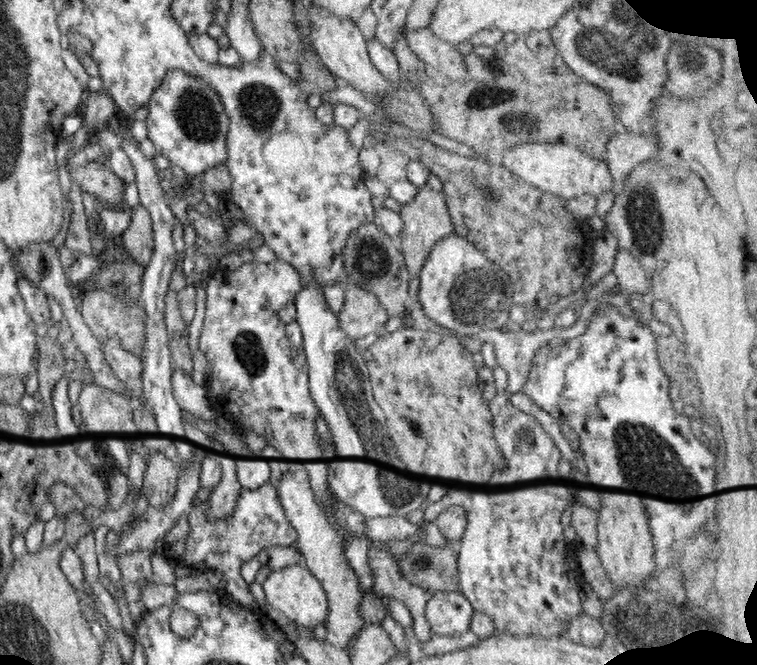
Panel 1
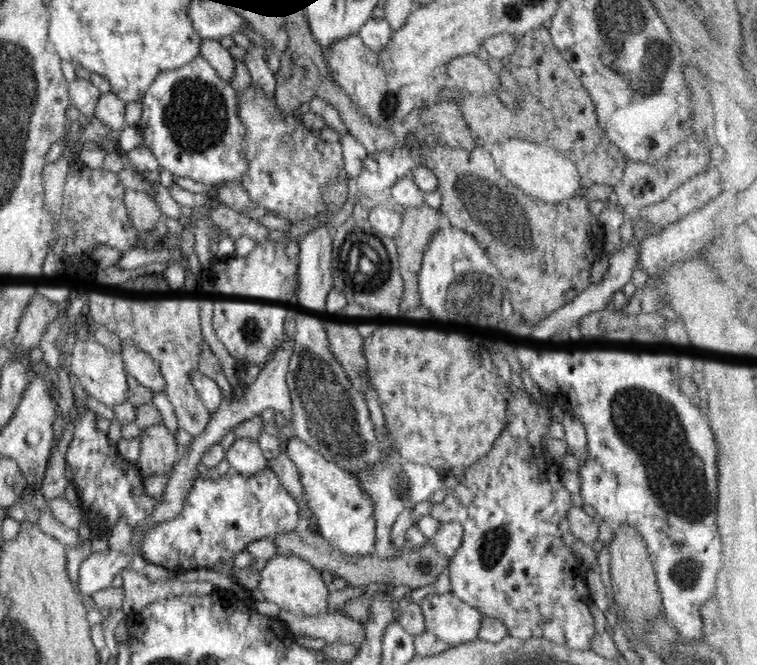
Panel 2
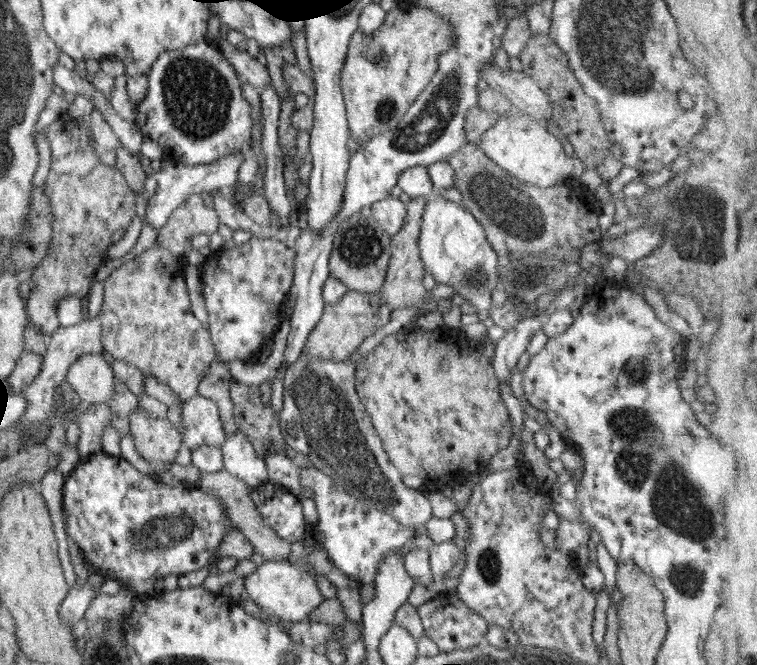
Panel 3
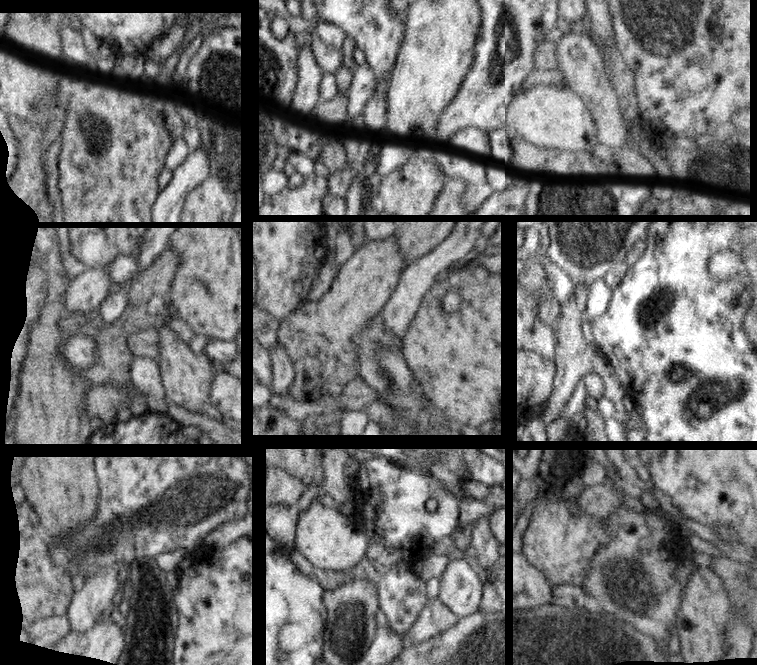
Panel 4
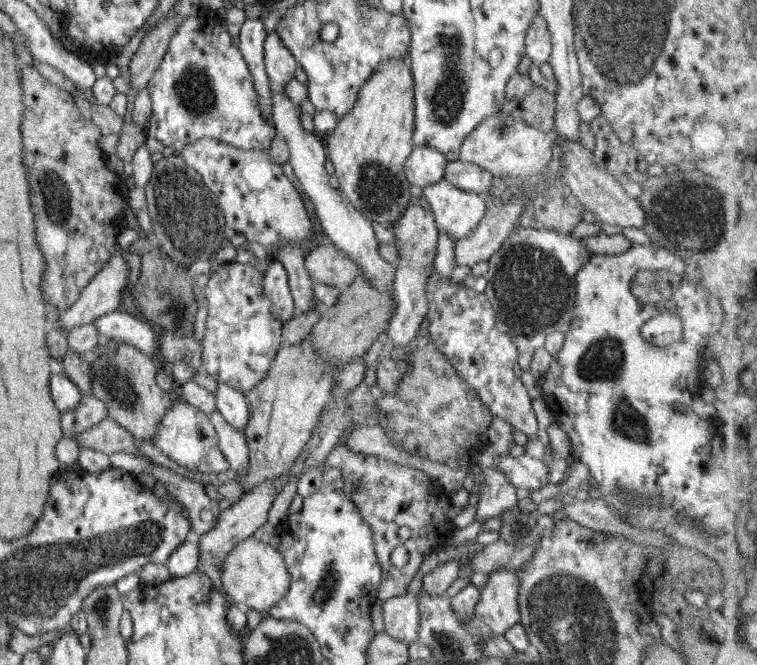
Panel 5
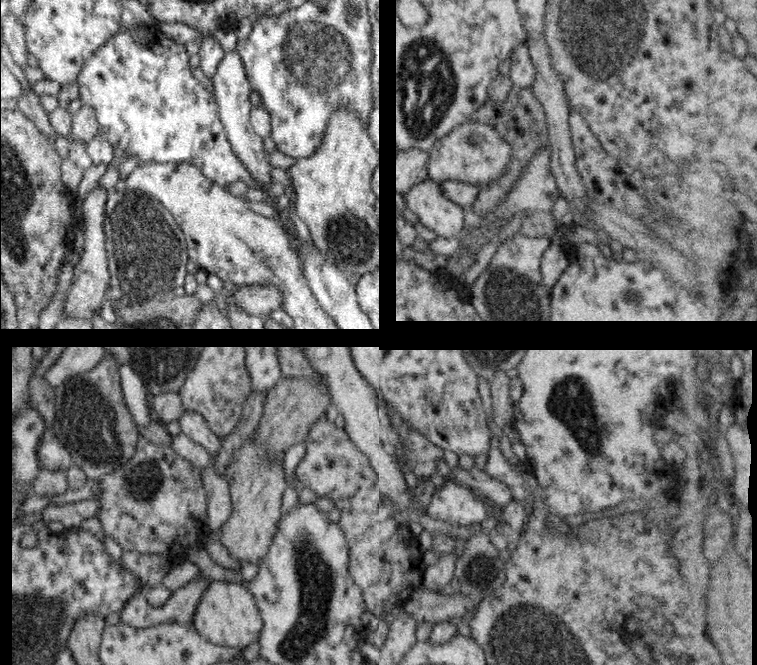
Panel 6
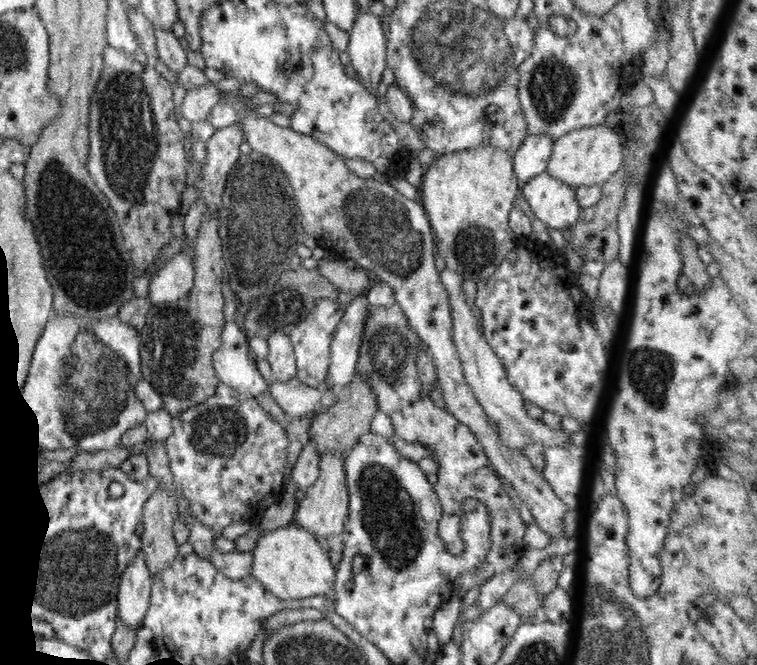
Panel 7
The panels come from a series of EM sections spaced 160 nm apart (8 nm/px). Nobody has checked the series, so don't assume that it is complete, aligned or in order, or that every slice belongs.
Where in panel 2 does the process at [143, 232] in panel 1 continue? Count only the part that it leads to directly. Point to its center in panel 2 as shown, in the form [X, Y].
[143, 212]

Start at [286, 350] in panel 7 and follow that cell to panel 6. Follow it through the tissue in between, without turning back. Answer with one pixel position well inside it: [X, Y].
[194, 426]

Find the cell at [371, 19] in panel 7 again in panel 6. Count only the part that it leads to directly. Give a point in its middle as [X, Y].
[232, 90]

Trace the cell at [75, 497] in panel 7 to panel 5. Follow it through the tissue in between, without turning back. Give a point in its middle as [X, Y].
[96, 527]

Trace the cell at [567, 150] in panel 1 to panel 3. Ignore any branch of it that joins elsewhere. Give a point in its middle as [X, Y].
[534, 156]

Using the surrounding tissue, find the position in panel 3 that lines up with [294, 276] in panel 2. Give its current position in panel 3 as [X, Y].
[295, 263]

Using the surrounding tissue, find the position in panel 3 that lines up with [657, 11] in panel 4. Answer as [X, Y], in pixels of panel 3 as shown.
[616, 50]

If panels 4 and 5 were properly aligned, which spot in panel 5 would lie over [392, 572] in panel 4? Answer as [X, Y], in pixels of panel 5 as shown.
[332, 616]

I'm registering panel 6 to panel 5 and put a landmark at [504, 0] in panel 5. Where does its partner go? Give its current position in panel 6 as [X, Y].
[474, 14]

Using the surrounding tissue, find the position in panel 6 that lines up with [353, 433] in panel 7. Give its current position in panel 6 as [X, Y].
[267, 472]

